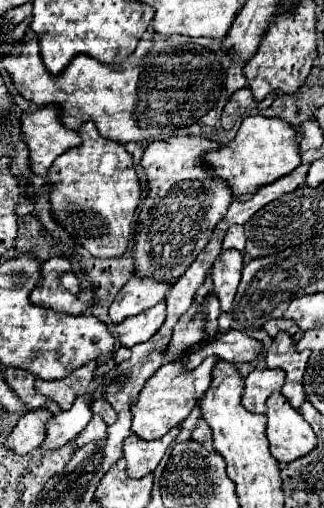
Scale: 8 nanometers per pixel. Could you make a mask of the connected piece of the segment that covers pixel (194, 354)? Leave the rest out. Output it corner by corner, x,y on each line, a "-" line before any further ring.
228,331
224,335
218,337
204,337
200,343
192,345
190,349
186,349
182,355
186,355
184,367
190,371
194,367
198,367
206,357
216,355
218,359
230,361
230,363
242,363
242,361
254,361
258,359
262,353
262,343
248,337
242,331

